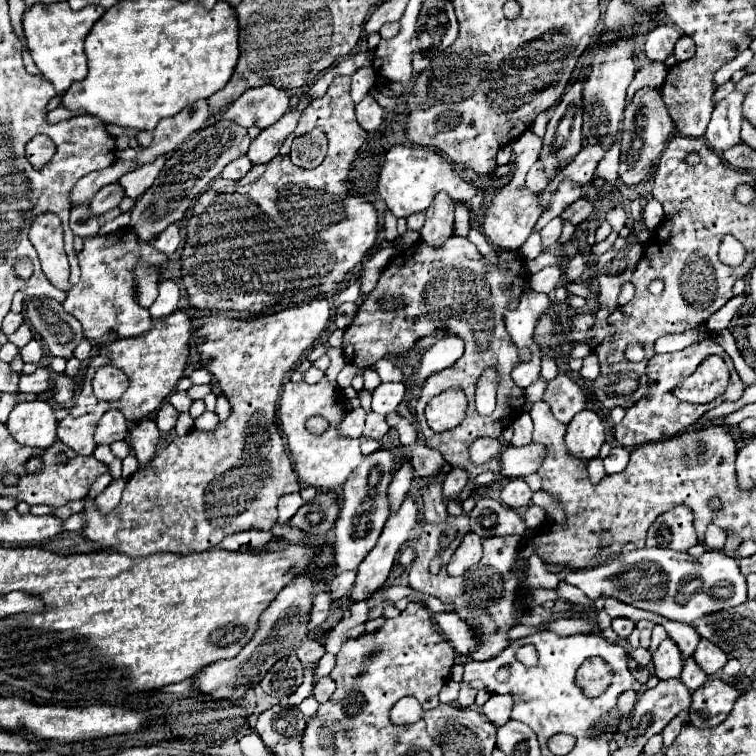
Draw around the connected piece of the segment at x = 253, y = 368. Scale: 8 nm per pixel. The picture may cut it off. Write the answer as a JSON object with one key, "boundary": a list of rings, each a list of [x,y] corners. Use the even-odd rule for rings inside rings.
{"boundary":[[[313,299],[309,303],[287,307],[283,311],[267,313],[261,317],[229,319],[223,317],[221,311],[213,311],[193,319],[193,323],[201,323],[201,327],[195,329],[195,349],[201,355],[201,365],[217,379],[219,389],[229,399],[231,415],[219,423],[219,429],[211,437],[199,433],[197,429],[193,429],[189,435],[175,437],[159,455],[153,457],[147,469],[139,469],[131,475],[131,479],[127,479],[121,505],[113,513],[99,515],[93,499],[87,499],[83,509],[87,513],[83,535],[129,557],[143,557],[159,551],[177,555],[211,551],[231,533],[249,529],[271,531],[277,523],[279,497],[287,493],[299,493],[301,489],[291,457],[275,423],[275,405],[281,395],[285,375],[327,329],[331,309],[333,305],[329,299]]]}

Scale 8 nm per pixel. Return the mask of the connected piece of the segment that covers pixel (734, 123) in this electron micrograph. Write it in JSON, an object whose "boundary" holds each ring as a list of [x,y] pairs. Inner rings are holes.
{"boundary":[[[733,91],[725,99],[721,99],[711,115],[705,139],[709,141],[711,149],[717,153],[723,153],[723,149],[729,149],[735,143],[741,143],[741,103],[743,103],[743,93]]]}

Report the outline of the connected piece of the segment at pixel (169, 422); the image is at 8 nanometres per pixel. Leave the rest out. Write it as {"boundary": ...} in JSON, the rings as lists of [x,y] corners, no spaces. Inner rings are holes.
{"boundary":[[[165,403],[165,405],[161,405],[161,409],[155,415],[155,423],[157,423],[157,427],[161,431],[171,431],[175,427],[175,423],[177,423],[177,417],[179,417],[177,409],[173,405]]]}

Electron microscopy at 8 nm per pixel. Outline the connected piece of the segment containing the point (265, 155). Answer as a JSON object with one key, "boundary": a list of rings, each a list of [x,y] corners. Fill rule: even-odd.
{"boundary":[[[301,97],[297,107],[289,107],[285,111],[285,115],[277,123],[273,123],[267,129],[263,129],[259,133],[259,137],[251,141],[251,147],[247,151],[247,157],[251,159],[251,163],[255,163],[255,165],[257,163],[267,163],[267,161],[271,161],[279,153],[283,141],[297,127],[299,117],[303,115],[303,111],[305,111],[305,107],[309,103],[311,103],[311,97]]]}

